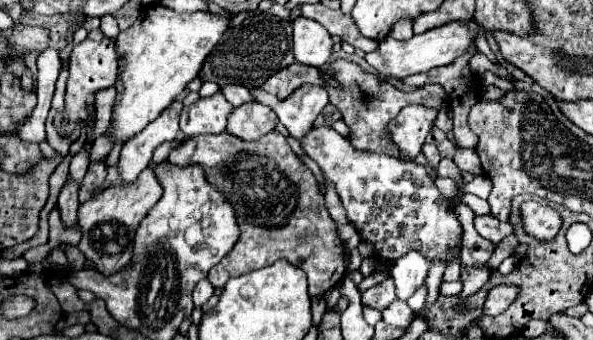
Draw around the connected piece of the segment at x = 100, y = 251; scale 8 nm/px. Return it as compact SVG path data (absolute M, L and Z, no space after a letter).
M147 167L139 173L137 181L133 183L121 183L111 185L97 195L93 195L89 201L79 205L79 223L83 227L83 239L79 241L81 253L91 259L101 273L117 273L123 269L133 255L133 243L135 243L135 231L139 223L147 217L149 209L161 199L163 187L157 181L155 169Z

